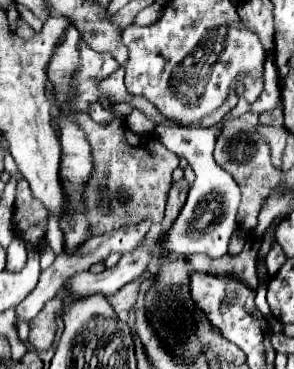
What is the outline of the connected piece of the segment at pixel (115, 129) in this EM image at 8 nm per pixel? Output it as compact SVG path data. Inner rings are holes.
M68 112L68 118L76 120L76 124L84 130L94 158L94 168L88 184L84 184L84 210L88 216L88 226L92 234L106 234L114 228L122 228L128 224L140 224L144 220L152 220L158 224L164 218L164 206L168 200L168 190L172 186L172 172L178 168L178 154L170 152L154 134L138 134L134 132L124 116L112 118L106 124L98 124L86 112ZM106 186L110 190L114 216L104 218L94 210L100 194L98 188ZM120 190L130 195L130 202L119 201Z

